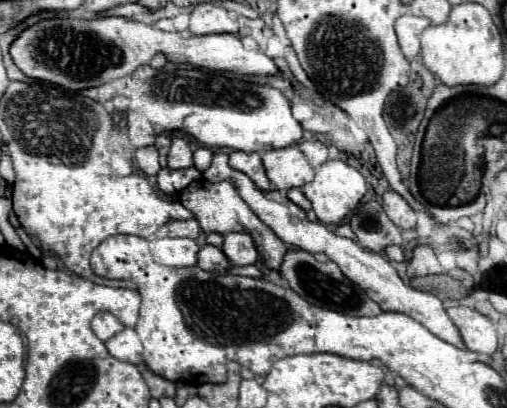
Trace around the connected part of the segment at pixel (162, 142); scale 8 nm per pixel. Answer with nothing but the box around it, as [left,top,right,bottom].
[155,134,171,168]

